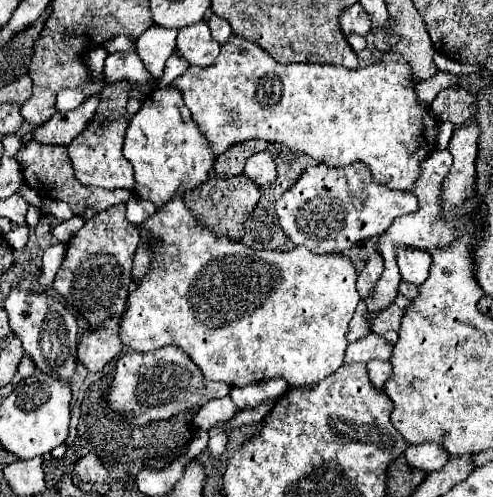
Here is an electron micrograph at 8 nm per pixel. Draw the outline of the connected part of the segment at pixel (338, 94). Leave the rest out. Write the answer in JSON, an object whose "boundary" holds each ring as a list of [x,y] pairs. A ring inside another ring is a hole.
{"boundary":[[[236,33],[230,35],[230,41],[226,41],[214,65],[190,67],[172,81],[174,87],[180,87],[184,105],[190,109],[200,133],[208,139],[214,157],[228,147],[250,139],[276,141],[330,167],[362,161],[374,173],[378,183],[398,191],[412,191],[420,177],[420,163],[436,149],[440,127],[432,109],[418,101],[414,93],[416,83],[418,79],[412,75],[408,63],[374,63],[358,71],[348,71],[340,65],[282,65],[260,45],[238,37]]]}

